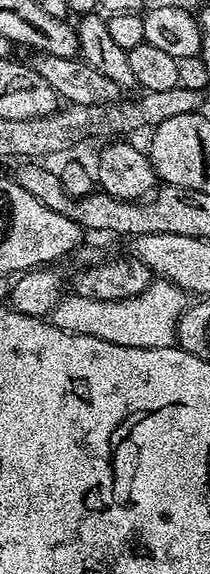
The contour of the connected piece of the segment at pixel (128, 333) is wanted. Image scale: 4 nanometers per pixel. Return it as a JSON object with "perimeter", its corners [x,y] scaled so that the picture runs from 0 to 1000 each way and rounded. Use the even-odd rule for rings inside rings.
{"perimeter":[[[743,486],[695,500],[695,507],[676,514],[638,514],[619,521],[581,521],[576,524],[452,524],[357,514],[290,516],[286,526],[243,542],[238,557],[252,566],[295,570],[314,577],[371,584],[448,584],[467,591],[505,591],[505,598],[562,598],[581,605],[748,608],[752,605],[824,605],[838,601],[838,571],[881,537],[886,512],[876,505],[810,490]]]}

